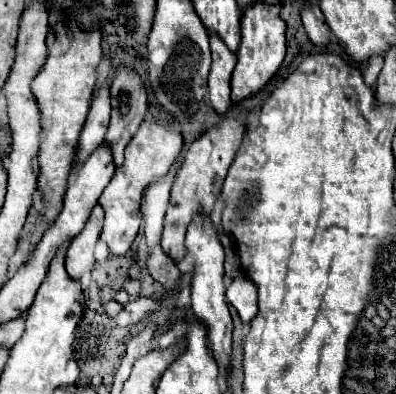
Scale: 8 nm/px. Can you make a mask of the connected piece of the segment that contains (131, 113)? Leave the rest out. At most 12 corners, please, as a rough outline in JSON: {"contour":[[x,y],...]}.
{"contour":[[118,69],[110,85],[112,113],[104,143],[116,167],[146,115],[140,77]]}

